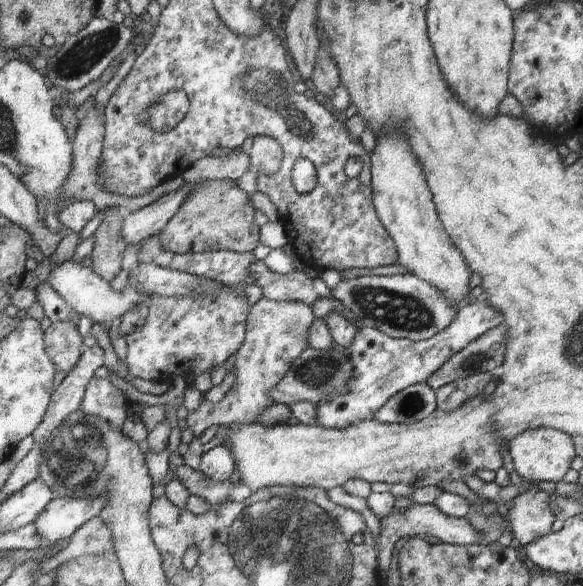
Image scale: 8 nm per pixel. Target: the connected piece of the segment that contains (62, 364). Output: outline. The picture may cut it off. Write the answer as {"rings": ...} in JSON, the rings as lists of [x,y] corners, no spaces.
{"rings":[[[75,317],[52,323],[44,330],[44,349],[55,363],[57,371],[68,373],[79,362],[85,348],[87,346],[77,330]]]}

